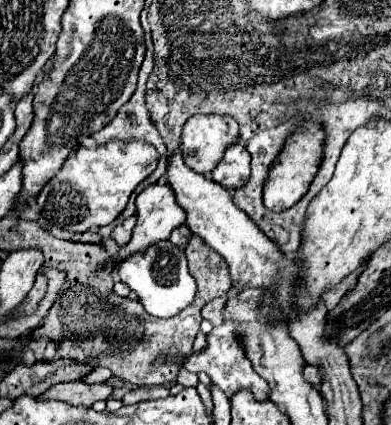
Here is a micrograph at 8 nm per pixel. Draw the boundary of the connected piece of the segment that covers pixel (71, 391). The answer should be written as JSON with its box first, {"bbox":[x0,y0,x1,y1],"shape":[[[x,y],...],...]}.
{"bbox":[38,381,114,407],"shape":[[[70,381],[70,383],[58,383],[52,389],[48,389],[44,395],[40,395],[38,399],[60,399],[60,401],[68,401],[72,405],[82,405],[82,407],[92,407],[94,401],[100,399],[108,399],[112,395],[114,387],[108,383],[96,383],[96,385],[88,385],[84,381]]]}

